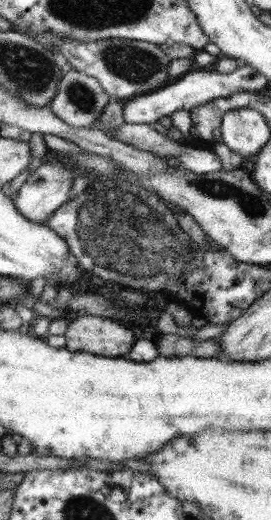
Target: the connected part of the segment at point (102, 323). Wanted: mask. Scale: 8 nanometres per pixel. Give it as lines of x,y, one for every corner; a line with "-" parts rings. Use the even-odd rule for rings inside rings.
80,315
64,331
68,351
92,353
98,357
124,359
132,351
134,335
130,329
110,319

